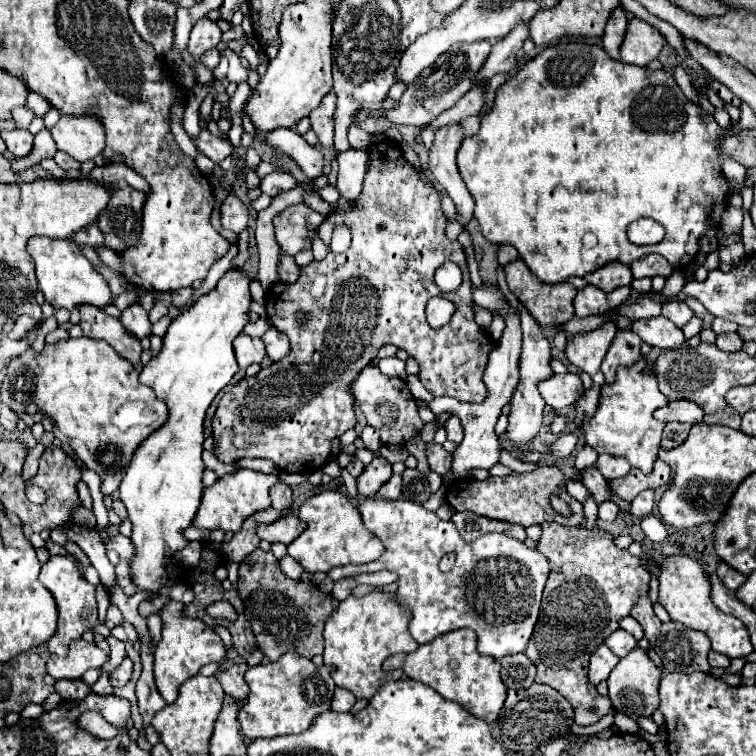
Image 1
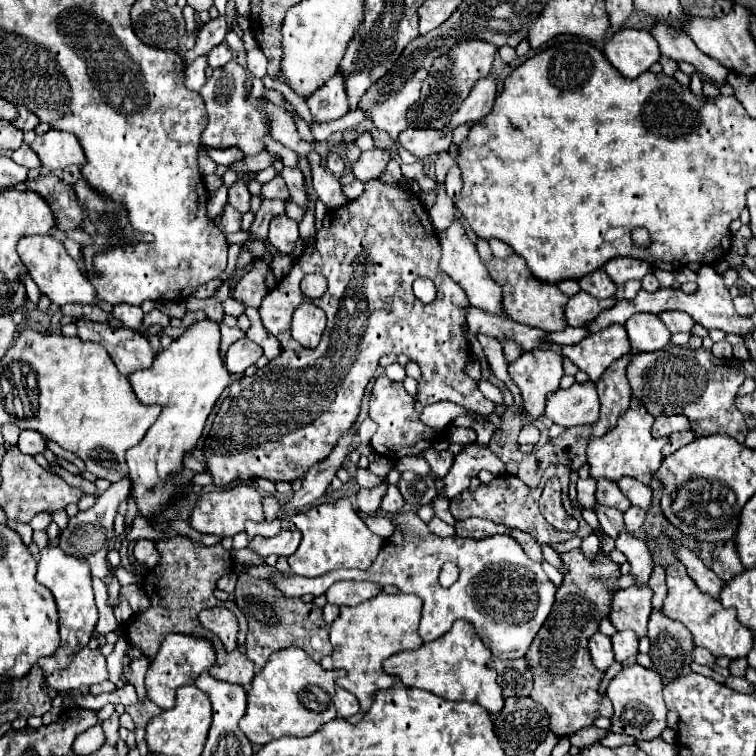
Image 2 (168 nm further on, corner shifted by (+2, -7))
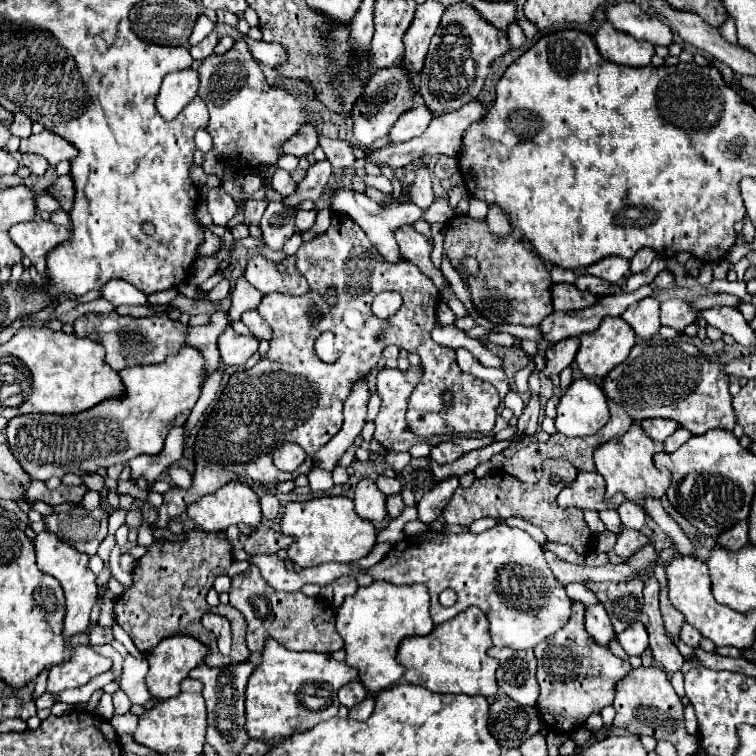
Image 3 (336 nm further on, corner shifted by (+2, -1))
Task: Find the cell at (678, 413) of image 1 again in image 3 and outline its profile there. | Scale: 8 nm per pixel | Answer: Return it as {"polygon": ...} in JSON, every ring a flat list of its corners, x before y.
{"polygon":[[644,419,640,423,642,431,654,439,654,441,666,441,666,437,678,427,674,421,668,421,668,419]]}

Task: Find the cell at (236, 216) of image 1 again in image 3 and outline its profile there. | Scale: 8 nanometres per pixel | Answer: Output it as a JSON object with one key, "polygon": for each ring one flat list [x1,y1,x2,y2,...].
{"polygon":[[222,187,208,191,206,207,216,225,226,225,236,215,236,203]]}

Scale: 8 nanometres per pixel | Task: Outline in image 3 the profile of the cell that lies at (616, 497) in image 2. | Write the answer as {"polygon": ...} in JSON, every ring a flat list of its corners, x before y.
{"polygon":[[578,471,576,479,566,483,560,491,556,503,560,507,578,507,578,509,618,509,624,497,616,495,612,501,604,501,604,479,598,473,582,473]]}

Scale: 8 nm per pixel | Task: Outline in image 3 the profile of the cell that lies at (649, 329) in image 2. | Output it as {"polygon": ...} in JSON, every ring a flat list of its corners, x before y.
{"polygon":[[654,297,642,299,634,305,630,305,628,311,622,313,622,319,634,329,634,333,642,339,650,339,660,329,660,317,658,317,658,301]]}

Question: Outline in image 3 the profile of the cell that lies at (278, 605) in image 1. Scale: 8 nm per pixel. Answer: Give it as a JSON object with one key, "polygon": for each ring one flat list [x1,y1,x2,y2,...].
{"polygon":[[250,565,244,573,232,577,232,587,228,591,230,605,236,607,248,621,246,643,250,653,260,653,264,649,264,641,268,637,280,641,290,651,318,651,318,653,334,653,344,647,342,637,334,629,334,609,322,603,318,597,306,597,302,591,282,593,272,589,260,569]]}

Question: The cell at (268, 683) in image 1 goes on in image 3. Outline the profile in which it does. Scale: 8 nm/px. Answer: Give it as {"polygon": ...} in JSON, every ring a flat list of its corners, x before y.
{"polygon":[[266,639,262,663,254,669,246,685,246,733,252,739,276,743,294,733,312,729,314,725,336,717,340,701,338,689,358,679,358,671,344,661,332,659,328,653,288,651,276,639]]}

